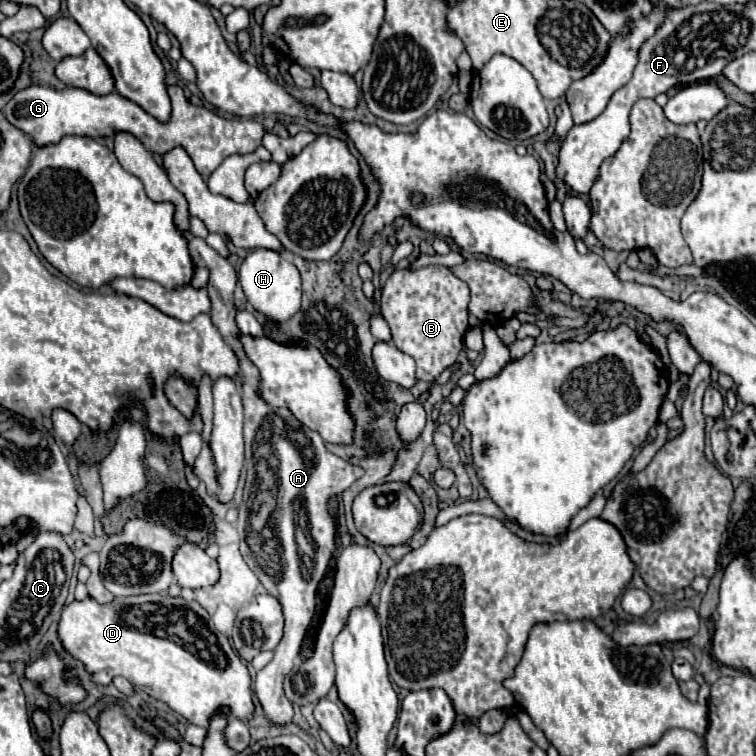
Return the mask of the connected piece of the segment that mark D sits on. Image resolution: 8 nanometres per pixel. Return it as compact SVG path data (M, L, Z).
M162 594L116 598L112 604L98 604L94 598L86 598L82 602L74 600L70 606L64 606L58 622L58 636L64 648L86 666L96 684L110 684L114 676L124 676L152 698L166 702L172 710L196 726L208 726L212 716L222 708L226 708L226 716L236 716L248 722L254 718L256 706L252 702L246 662L242 662L238 652L234 652L230 640L224 634L208 626L208 620L212 618L208 612L202 612L198 604L196 612L192 612L184 598Z

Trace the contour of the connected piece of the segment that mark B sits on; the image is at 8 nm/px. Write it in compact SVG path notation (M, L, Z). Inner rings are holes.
M446 266L422 270L394 270L382 288L382 316L390 324L394 346L416 360L418 380L436 380L456 362L468 330L468 284L458 280Z

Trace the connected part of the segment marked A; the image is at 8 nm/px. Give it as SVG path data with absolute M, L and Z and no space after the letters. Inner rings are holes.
M120 132L114 136L114 154L122 168L134 174L146 190L146 196L152 202L172 202L176 206L174 224L182 232L188 242L190 258L196 268L208 268L208 296L212 302L210 316L214 326L224 336L226 344L234 350L240 370L238 376L242 380L242 402L244 402L244 440L246 440L246 486L244 500L238 506L238 532L240 532L240 552L250 566L250 570L258 576L268 594L276 596L282 604L286 626L284 638L274 650L274 658L256 674L254 690L264 706L268 718L274 724L288 724L292 720L292 704L284 696L282 682L286 674L290 674L294 660L300 654L302 638L310 626L316 606L316 588L322 580L328 564L336 550L336 524L328 514L330 496L342 494L358 476L362 476L362 468L354 468L340 456L332 454L318 432L300 424L288 408L274 408L260 396L260 374L258 368L246 358L240 330L236 326L236 306L234 306L234 288L236 288L236 270L224 260L216 250L212 250L202 238L190 232L190 214L188 202L182 192L178 192L168 174L156 162L156 156L142 148L134 136ZM248 518L266 518L264 528L254 532ZM298 528L306 536L304 544L298 542Z

